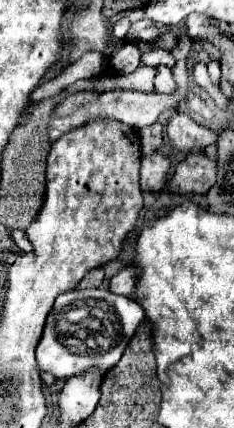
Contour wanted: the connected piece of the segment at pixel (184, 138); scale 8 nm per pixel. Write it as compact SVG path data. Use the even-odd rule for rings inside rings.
M177 113L169 121L167 135L169 135L171 151L177 151L177 153L201 151L207 145L215 143L215 137L217 137L215 131L211 131L207 127L201 127L187 113Z

